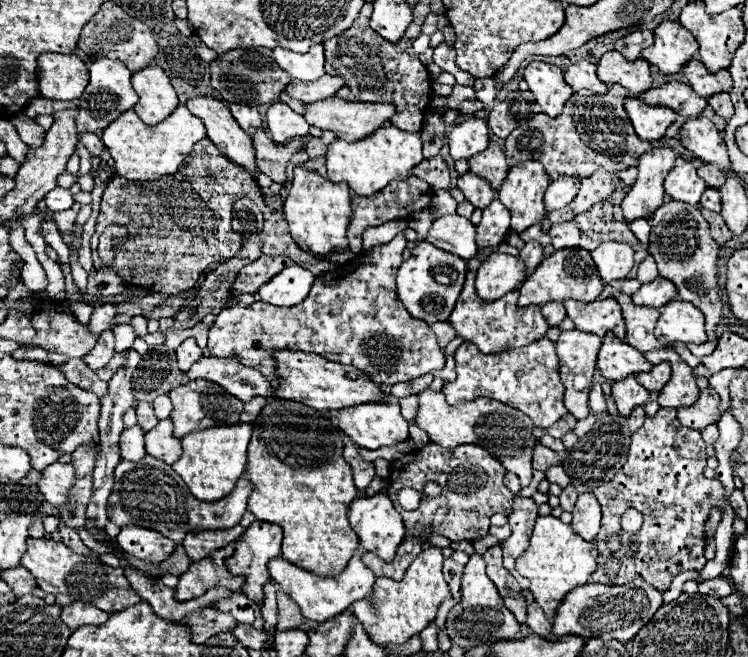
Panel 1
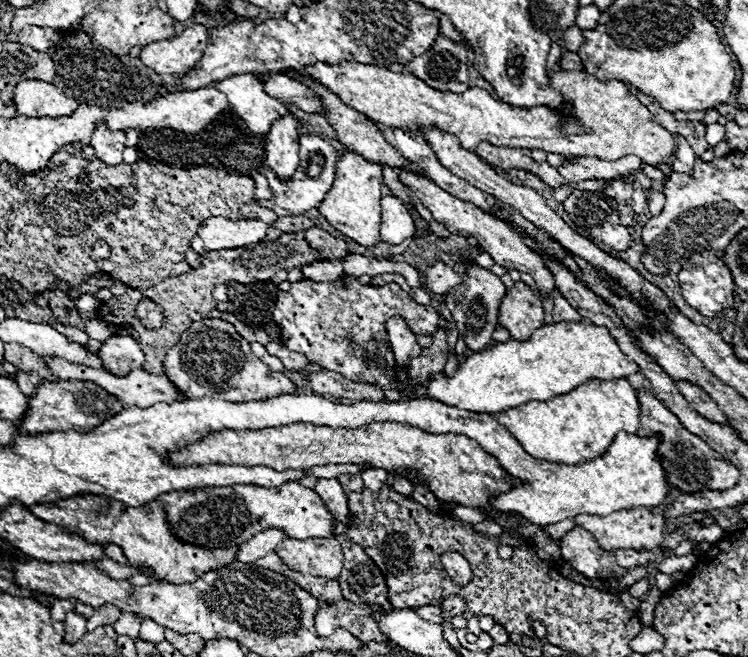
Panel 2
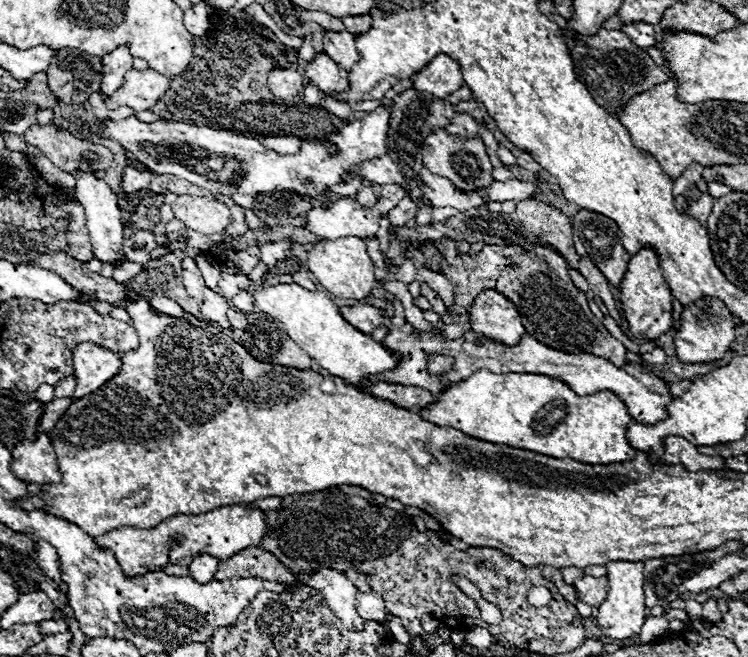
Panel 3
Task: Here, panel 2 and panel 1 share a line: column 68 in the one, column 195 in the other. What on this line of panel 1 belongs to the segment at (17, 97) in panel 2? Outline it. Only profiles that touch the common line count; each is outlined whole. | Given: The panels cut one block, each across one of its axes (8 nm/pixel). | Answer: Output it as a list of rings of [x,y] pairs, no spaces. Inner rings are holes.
[[[198,96],[186,102],[190,112],[198,116],[206,130],[208,138],[218,146],[222,156],[244,168],[254,180],[258,176],[256,156],[252,148],[252,136],[246,136],[242,128],[238,128],[234,116],[230,116],[230,110],[224,102],[208,96]]]

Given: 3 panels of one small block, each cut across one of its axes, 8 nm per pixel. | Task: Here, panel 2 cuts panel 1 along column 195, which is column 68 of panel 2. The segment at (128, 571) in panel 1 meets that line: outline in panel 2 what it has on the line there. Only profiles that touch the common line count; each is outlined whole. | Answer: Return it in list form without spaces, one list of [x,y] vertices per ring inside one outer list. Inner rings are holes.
[[[56,598],[56,602],[50,608],[52,618],[60,620],[60,622],[66,618],[66,612],[70,612],[70,610],[74,610],[74,602],[72,600],[60,600],[60,598]]]

